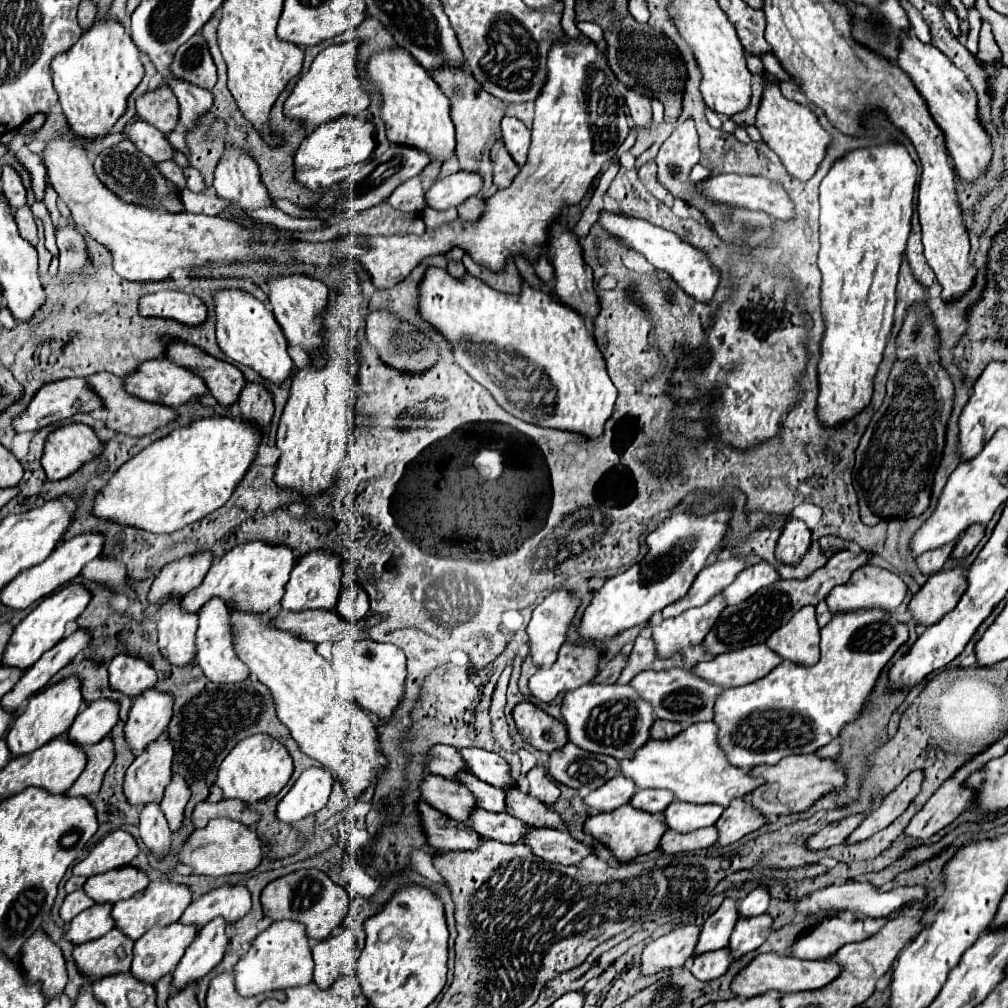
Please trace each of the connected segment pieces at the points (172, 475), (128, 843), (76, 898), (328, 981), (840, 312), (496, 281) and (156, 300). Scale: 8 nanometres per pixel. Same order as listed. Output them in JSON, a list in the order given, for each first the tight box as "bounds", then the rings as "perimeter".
[{"bounds":[93,418,261,534],"perimeter":[[[203,418],[193,422],[187,428],[177,428],[169,436],[153,442],[137,456],[127,460],[109,482],[95,494],[93,514],[101,520],[117,522],[121,526],[131,526],[137,530],[147,530],[153,534],[171,534],[181,530],[183,526],[201,520],[213,510],[221,508],[235,486],[243,480],[249,466],[253,464],[259,446],[261,446],[261,430],[255,424],[243,422],[239,418]]]},{"bounds":[73,830,139,876],"perimeter":[[[115,830],[107,834],[91,852],[89,856],[75,864],[73,874],[75,876],[95,876],[105,874],[109,870],[117,870],[123,866],[129,866],[133,858],[139,854],[139,846],[135,838],[123,830]]]},{"bounds":[61,890,95,922],"perimeter":[[[75,890],[75,892],[67,894],[67,898],[65,898],[65,902],[63,902],[63,906],[61,906],[61,918],[63,918],[65,922],[71,922],[79,912],[91,908],[93,904],[95,904],[95,902],[93,902],[83,890]]]},{"bounds":[313,928,361,988],"perimeter":[[[343,928],[339,934],[321,940],[313,946],[313,982],[319,988],[329,988],[337,978],[355,974],[359,954],[361,950],[351,928]]]},{"bounds":[817,142,917,428],"perimeter":[[[895,142],[849,152],[845,158],[833,164],[821,182],[821,250],[817,264],[823,278],[821,314],[825,332],[821,338],[821,358],[817,364],[817,420],[825,428],[837,428],[849,422],[871,402],[873,378],[883,360],[883,350],[893,328],[893,312],[897,302],[895,286],[911,232],[915,182],[917,166],[909,158],[907,148]]]},{"bounds":[463,254,523,294],"perimeter":[[[465,254],[465,258],[463,258],[463,264],[465,264],[465,268],[467,268],[469,274],[481,278],[487,286],[493,286],[495,290],[503,290],[503,294],[519,294],[519,292],[521,292],[521,282],[523,282],[523,278],[521,278],[517,266],[515,266],[511,260],[507,262],[505,272],[501,272],[501,274],[489,272],[487,268],[475,264],[467,254]]]},{"bounds":[139,290,207,326],"perimeter":[[[161,290],[155,294],[145,294],[139,300],[139,314],[171,318],[185,326],[199,326],[207,320],[207,306],[193,294],[179,290]]]}]

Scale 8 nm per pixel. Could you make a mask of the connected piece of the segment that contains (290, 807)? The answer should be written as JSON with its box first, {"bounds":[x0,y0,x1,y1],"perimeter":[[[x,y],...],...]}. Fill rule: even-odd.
{"bounds":[277,768,333,822],"perimeter":[[[325,768],[305,770],[287,796],[279,802],[277,818],[283,822],[297,822],[309,814],[319,812],[331,794],[333,776]]]}

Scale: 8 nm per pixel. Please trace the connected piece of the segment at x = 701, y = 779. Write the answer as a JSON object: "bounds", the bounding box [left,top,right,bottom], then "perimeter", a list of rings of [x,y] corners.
{"bounds":[619,722,765,808],"perimeter":[[[715,722],[693,724],[677,738],[671,738],[667,742],[649,740],[641,750],[637,750],[633,760],[621,760],[619,764],[621,774],[633,778],[639,788],[667,788],[681,802],[711,802],[725,808],[731,804],[731,800],[751,794],[757,786],[761,786],[761,782],[765,782],[763,778],[743,772],[725,758],[725,752],[717,742]]]}

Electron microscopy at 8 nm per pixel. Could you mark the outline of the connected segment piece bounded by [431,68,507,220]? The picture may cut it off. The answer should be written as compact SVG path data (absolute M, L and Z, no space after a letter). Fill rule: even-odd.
M469 68L467 70L437 70L437 74L431 74L431 76L437 82L439 90L443 90L443 94L451 102L451 118L453 118L455 136L457 136L455 156L461 164L461 170L483 174L483 190L459 206L461 220L477 220L481 216L483 202L485 202L483 192L489 190L493 184L491 150L497 142L503 142L499 124L501 124L501 118L505 116L507 104L503 104L501 100L497 100L491 94L487 94L485 90L481 90L481 84L473 78L473 74L469 74Z

